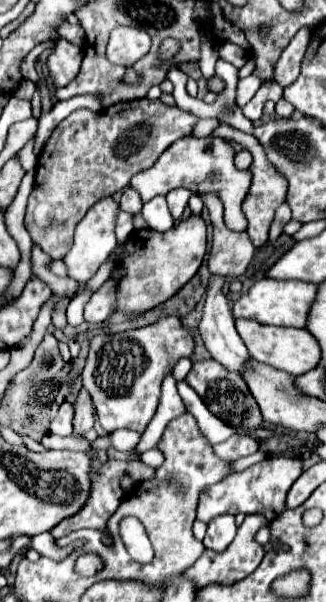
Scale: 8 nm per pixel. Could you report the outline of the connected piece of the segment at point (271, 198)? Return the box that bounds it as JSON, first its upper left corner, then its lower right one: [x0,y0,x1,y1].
[212,123,288,247]

